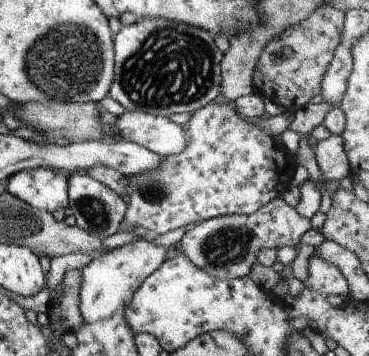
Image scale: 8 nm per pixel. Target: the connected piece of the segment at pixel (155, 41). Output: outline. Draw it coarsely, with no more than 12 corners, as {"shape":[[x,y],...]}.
{"shape":[[144,17],[114,35],[108,95],[168,117],[218,100],[213,36]]}

